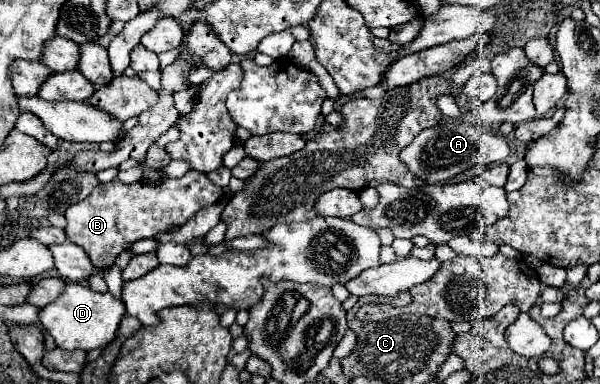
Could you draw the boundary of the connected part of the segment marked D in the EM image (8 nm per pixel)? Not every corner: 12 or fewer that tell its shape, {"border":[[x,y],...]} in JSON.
{"border":[[81,283],[41,307],[59,349],[113,341],[125,305]]}

